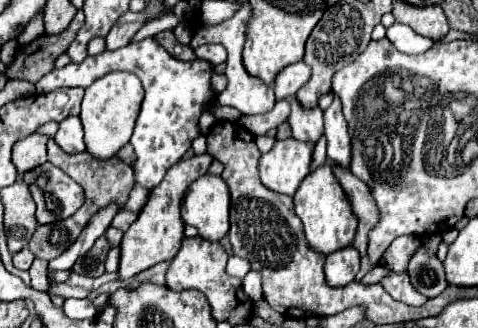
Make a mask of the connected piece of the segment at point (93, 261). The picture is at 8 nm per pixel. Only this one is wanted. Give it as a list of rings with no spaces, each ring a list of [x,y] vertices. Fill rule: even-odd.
[[[100,236],[96,240],[96,244],[90,248],[90,252],[86,256],[82,256],[82,260],[76,260],[74,264],[74,272],[76,274],[82,274],[82,276],[102,276],[104,274],[104,260],[106,260],[106,254],[110,250],[110,244],[104,236]]]

